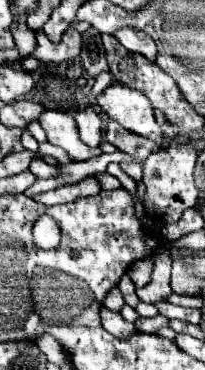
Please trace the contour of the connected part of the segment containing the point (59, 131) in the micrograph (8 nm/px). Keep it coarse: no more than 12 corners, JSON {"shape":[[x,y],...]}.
{"shape":[[44,110],[40,124],[48,142],[64,148],[82,162],[98,148],[80,140],[68,112]]}

